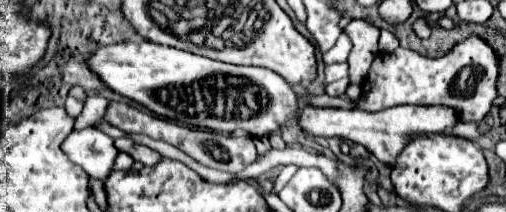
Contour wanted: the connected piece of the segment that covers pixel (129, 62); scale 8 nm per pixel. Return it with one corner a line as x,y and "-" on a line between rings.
148,40
102,46
90,52
84,62
112,92
138,102
164,120
184,126
218,132
242,128
250,136
266,136
288,122
298,110
298,100
290,84
268,68
216,62

